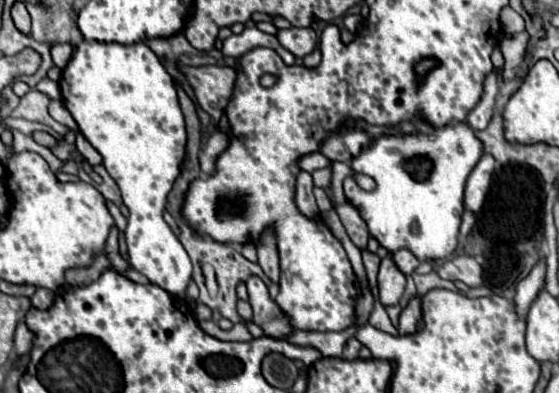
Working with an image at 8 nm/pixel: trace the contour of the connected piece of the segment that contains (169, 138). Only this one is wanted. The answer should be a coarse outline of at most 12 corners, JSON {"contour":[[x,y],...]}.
{"contour":[[82,42],[62,104],[130,210],[132,268],[182,298],[162,218],[186,154],[168,70],[146,42]]}

